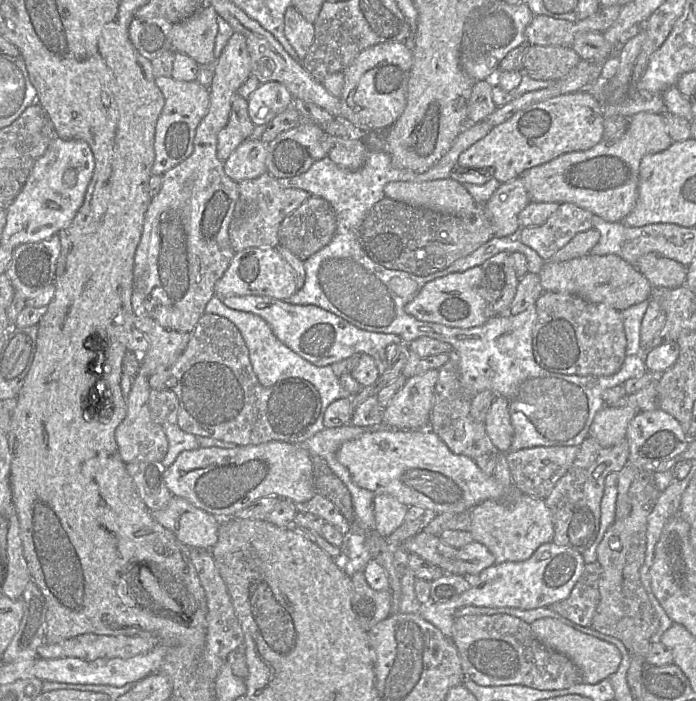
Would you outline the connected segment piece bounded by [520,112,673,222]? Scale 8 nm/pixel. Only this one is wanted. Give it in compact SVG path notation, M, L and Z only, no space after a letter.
M640 112L628 120L619 138L603 139L589 150L561 155L526 170L520 178L531 202L572 203L608 222L622 222L636 204L642 158L667 149L672 142L661 113Z

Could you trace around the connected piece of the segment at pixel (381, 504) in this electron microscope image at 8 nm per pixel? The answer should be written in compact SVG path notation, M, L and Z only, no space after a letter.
M376 494L373 500L375 530L388 537L403 523L408 506L389 494Z

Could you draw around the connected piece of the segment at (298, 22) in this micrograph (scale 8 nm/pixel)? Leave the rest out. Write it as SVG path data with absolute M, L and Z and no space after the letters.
M293 5L286 9L284 15L284 34L299 59L303 60L314 40L315 28Z

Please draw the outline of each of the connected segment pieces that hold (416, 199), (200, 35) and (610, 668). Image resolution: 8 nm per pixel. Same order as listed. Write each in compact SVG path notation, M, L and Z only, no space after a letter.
M451 179L394 181L384 187L386 198L436 212L471 217L479 206L464 185Z
M204 2L190 18L173 24L172 47L193 58L200 66L213 66L215 40L218 33L218 14L214 7Z
M540 618L530 624L537 639L547 647L569 657L581 674L581 681L586 684L597 684L615 673L621 663L618 648L606 641L584 634L567 624L553 618Z

